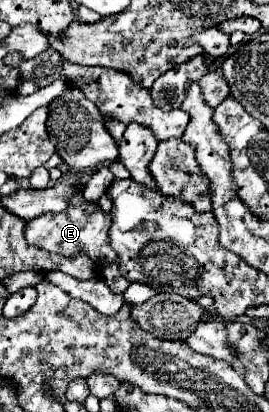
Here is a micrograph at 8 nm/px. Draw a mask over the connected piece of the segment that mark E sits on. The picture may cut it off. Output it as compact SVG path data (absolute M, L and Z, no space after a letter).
M76 194L74 198L68 200L64 212L42 214L26 222L26 242L46 252L62 254L66 258L84 252L86 256L90 256L92 262L96 263L99 269L98 278L102 278L114 294L122 294L130 286L130 280L120 276L117 254L113 248L110 248L110 236L108 236L110 224L112 224L112 216L108 212L104 212L96 202L84 200L82 194Z

